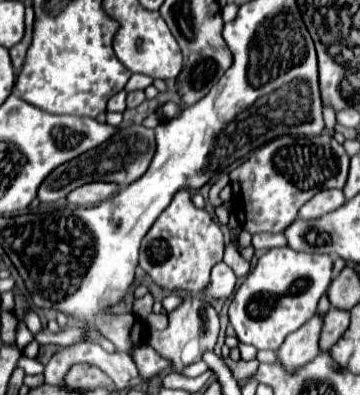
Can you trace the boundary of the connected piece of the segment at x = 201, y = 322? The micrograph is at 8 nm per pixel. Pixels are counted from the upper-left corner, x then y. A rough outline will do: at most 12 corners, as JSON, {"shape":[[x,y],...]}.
{"shape":[[200,298],[168,314],[146,342],[172,372],[202,360],[218,338],[216,310]]}

